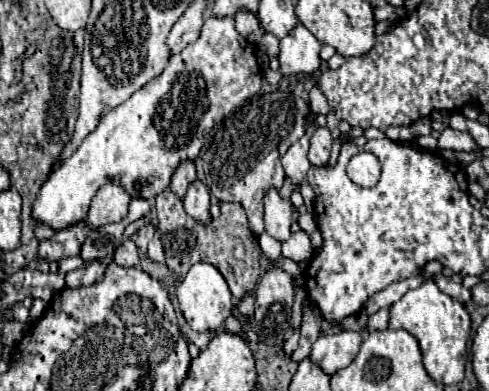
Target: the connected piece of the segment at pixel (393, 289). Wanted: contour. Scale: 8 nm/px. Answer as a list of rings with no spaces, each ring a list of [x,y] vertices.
[[[420,274],[420,276],[408,278],[408,280],[400,280],[400,282],[390,284],[388,288],[384,288],[384,290],[376,292],[374,296],[370,296],[370,300],[368,300],[366,306],[364,306],[366,314],[374,314],[374,312],[378,312],[380,308],[390,308],[390,306],[392,306],[394,302],[398,302],[410,288],[416,288],[416,286],[420,286],[422,282],[424,282],[424,276]]]

